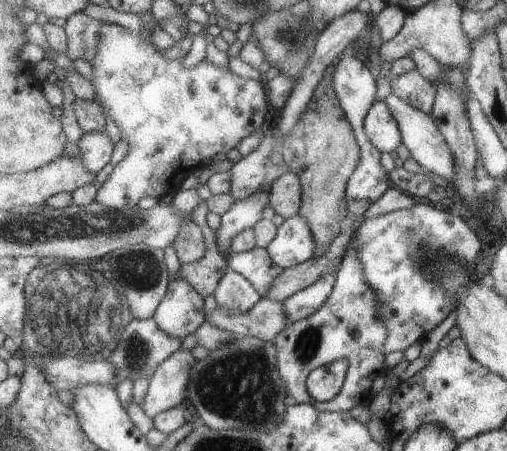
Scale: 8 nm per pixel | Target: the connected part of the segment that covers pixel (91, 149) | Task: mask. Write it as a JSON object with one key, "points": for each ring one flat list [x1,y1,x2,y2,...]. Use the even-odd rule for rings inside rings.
{"points":[[105,131,84,132,78,144,82,149,81,157,84,159,89,171,101,173,113,157,115,143]]}

